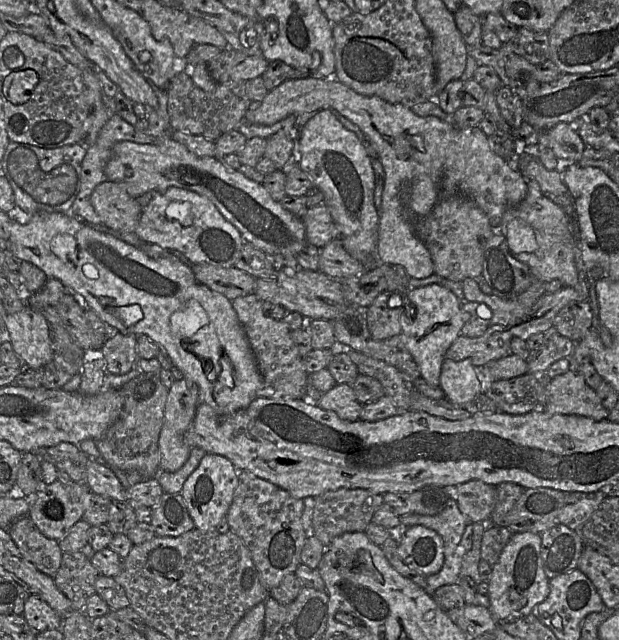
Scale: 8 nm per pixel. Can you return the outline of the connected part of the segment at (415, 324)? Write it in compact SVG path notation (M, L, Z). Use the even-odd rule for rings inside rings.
M443 284L418 287L407 293L408 304L400 318L402 341L418 365L420 377L431 386L440 385L445 353L461 335L463 324L469 319L461 301Z

